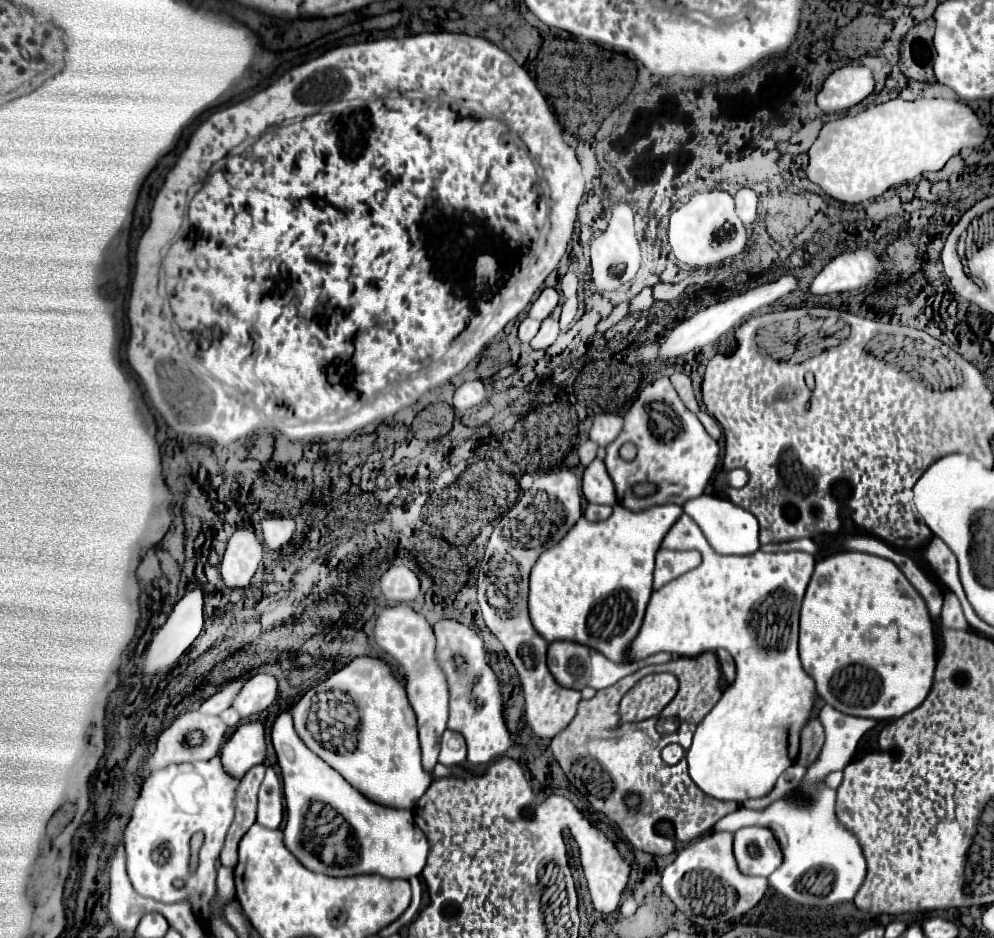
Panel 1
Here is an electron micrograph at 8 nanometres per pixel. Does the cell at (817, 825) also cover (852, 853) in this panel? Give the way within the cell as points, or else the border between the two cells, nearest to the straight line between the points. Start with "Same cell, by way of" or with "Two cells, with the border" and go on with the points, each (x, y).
Same cell, by way of (835, 842)

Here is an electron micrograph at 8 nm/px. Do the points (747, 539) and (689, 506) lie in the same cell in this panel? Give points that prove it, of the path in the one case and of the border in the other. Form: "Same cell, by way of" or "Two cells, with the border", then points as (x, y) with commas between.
Same cell, by way of (725, 520)

